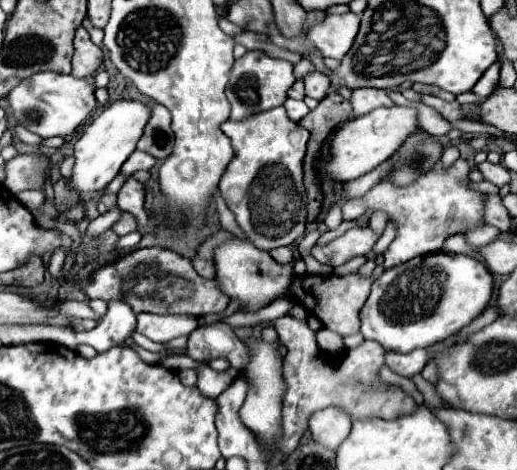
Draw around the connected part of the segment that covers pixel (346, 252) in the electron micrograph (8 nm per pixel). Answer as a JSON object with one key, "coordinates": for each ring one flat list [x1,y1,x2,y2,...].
{"coordinates":[[369,226,367,228,351,228,343,236,335,238,333,242,329,242,325,246,315,244,311,248,311,256,323,264,341,266,355,256,369,254,377,240,379,240,379,236]]}

